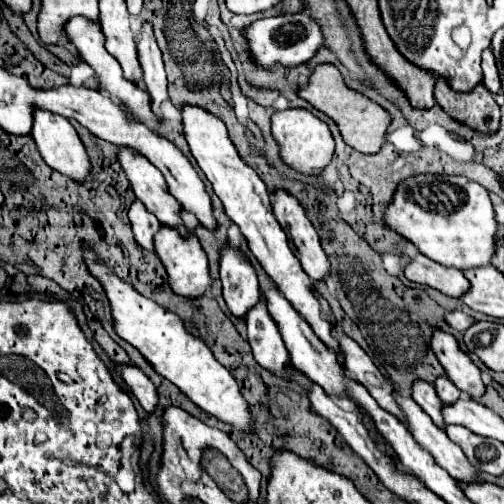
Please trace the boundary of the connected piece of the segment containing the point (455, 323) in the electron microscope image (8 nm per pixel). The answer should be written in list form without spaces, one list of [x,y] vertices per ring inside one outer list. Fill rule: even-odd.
[[[452,311],[452,313],[448,313],[444,319],[448,321],[450,327],[454,327],[454,329],[458,329],[458,331],[466,331],[472,323],[476,323],[474,317],[470,317],[470,315],[462,313],[462,311]]]

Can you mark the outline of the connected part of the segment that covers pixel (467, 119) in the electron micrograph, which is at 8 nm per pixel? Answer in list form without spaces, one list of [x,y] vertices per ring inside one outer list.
[[[438,79],[434,97],[450,117],[480,133],[494,133],[500,125],[500,107],[484,83],[478,83],[472,91],[462,93],[452,91],[444,79]]]

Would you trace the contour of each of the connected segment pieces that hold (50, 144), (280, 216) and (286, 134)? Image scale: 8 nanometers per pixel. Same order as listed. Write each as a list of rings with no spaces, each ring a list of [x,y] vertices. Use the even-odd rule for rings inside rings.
[[[36,107],[36,111],[32,111],[32,137],[38,145],[38,151],[42,155],[42,159],[54,167],[56,171],[68,175],[74,181],[84,181],[88,171],[90,171],[90,159],[86,155],[86,149],[76,133],[76,129],[70,125],[68,119],[64,119],[62,115],[56,115],[52,111],[40,111],[40,107]]]
[[[276,189],[272,197],[274,197],[274,203],[272,203],[274,215],[282,225],[284,233],[288,235],[290,247],[300,259],[302,269],[312,279],[324,279],[326,273],[330,271],[330,263],[326,253],[320,247],[320,237],[316,229],[306,217],[304,207],[286,189]]]
[[[284,109],[284,111],[276,111],[272,115],[272,135],[280,145],[280,155],[282,159],[292,165],[294,169],[302,171],[302,173],[310,173],[310,175],[318,175],[328,161],[332,159],[334,153],[334,137],[330,131],[330,125],[324,123],[322,119],[318,119],[314,113],[310,113],[308,109]]]

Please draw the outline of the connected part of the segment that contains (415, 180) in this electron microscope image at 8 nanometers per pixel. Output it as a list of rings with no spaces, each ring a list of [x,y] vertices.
[[[416,175],[402,181],[384,221],[390,229],[412,241],[426,257],[446,267],[484,267],[490,265],[496,253],[496,231],[500,225],[490,195],[482,185],[466,177]]]

